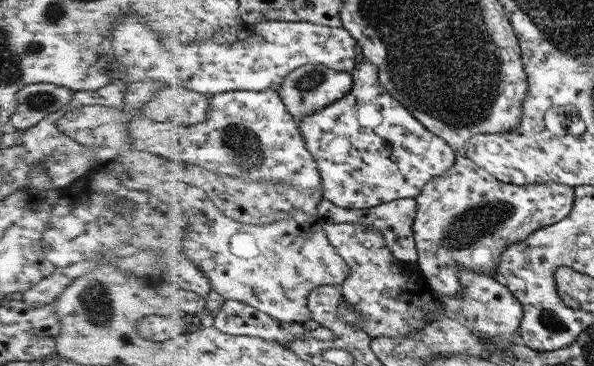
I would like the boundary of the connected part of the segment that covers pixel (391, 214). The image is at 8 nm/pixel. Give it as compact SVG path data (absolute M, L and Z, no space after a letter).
M415 198L398 199L388 204L367 209L348 209L338 206L331 200L324 199L319 204L319 214L325 223L357 222L375 226L386 235L390 248L393 249L393 253L399 259L413 264L416 264L418 260L418 245L415 237L415 220L418 214L418 201Z

